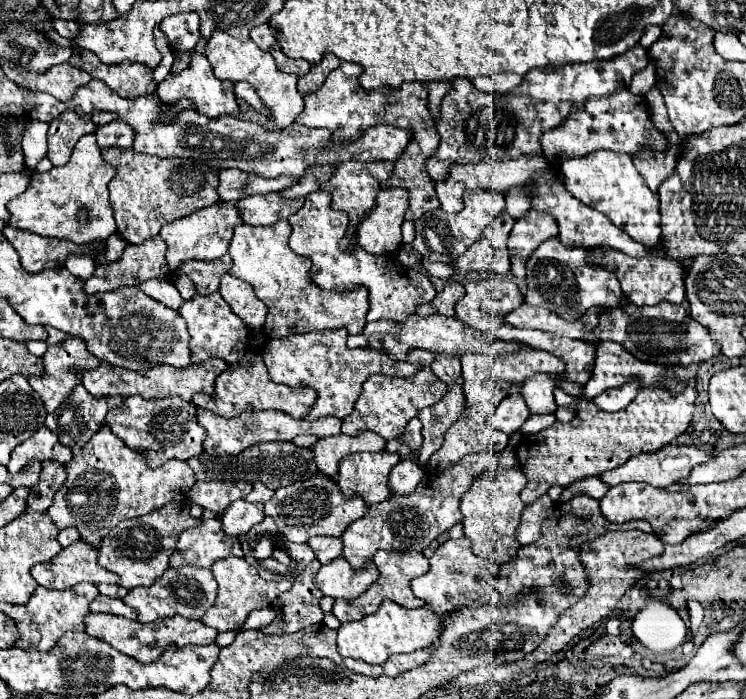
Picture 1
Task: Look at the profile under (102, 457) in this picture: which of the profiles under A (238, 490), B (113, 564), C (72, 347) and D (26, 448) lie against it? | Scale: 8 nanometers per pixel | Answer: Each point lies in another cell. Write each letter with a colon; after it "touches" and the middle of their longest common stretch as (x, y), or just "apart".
A: touches (189, 491)
B: touches (140, 516)
C: apart
D: touches (71, 458)

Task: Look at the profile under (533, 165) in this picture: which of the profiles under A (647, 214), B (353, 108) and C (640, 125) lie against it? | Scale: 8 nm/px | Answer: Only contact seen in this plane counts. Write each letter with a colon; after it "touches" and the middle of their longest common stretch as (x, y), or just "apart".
A: touches (603, 214)
B: touches (436, 195)
C: touches (547, 160)

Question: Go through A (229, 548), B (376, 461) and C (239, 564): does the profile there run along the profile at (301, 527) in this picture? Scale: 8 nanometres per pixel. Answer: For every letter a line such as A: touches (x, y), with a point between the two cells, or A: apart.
A: apart
B: touches (353, 497)
C: apart

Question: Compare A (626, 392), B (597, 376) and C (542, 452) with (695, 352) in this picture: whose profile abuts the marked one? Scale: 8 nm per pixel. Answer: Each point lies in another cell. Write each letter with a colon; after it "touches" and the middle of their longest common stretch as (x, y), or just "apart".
A: apart
B: touches (633, 354)
C: touches (679, 363)

